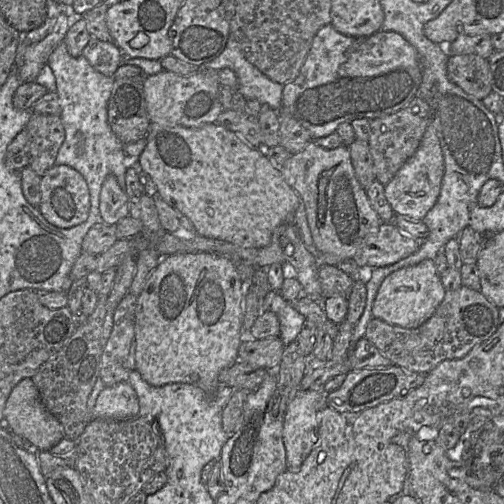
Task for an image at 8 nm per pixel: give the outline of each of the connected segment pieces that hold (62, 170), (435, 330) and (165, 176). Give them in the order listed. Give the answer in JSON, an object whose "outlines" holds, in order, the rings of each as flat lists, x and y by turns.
{"outlines":[[[54,165,40,181,41,200,38,210,57,228,71,228,85,222,90,210,90,194,83,175,68,165]],[[462,286,446,291,436,312,421,326,402,328,373,317,367,325,365,337,394,365,427,374,445,360,466,356,476,345,488,340,499,325,499,308,480,291]],[[217,122,199,127,162,126,151,123,146,134,147,144,139,157,138,164,150,175,157,186,157,196,185,215,194,225,198,235,220,239,245,248,264,248,271,243,273,232,284,223,293,223,293,215,300,203,300,197,284,180,279,166,276,166,265,154,268,149,264,144,259,147,249,145,237,133]]]}

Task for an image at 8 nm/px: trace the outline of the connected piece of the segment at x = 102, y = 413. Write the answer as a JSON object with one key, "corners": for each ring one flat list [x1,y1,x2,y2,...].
{"corners":[[128,382,104,387,93,409,94,418,131,419,139,414,139,401]]}

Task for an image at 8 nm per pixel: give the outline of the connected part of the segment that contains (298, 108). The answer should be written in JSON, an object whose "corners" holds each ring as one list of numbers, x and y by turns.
{"corners":[[327,24,314,36,298,77,284,85,281,109,295,118,314,141,334,133,344,122,351,123,360,118,373,120,396,113,416,96,421,81,419,55,398,32,380,30,367,37,353,37,341,34,332,24]]}

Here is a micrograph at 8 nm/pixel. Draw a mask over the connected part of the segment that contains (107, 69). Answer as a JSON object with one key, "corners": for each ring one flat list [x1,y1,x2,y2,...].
{"corners":[[91,37,84,47,82,55,91,66,105,76,114,76,122,65,124,55,114,42,107,42]]}

